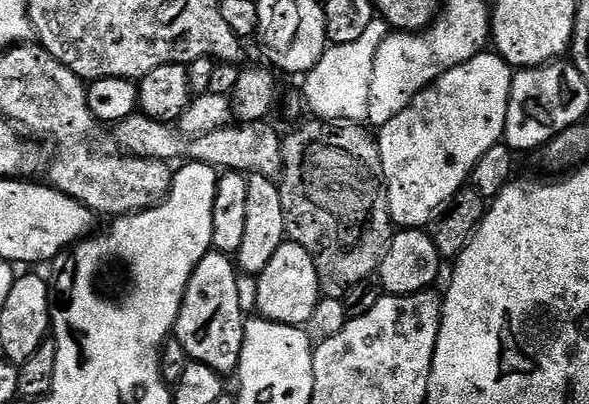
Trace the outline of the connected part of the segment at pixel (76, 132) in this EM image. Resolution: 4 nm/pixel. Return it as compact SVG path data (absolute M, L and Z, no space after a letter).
M44 48L41 49L39 52L39 130L35 136L48 137L59 147L59 157L51 164L50 187L64 192L66 196L72 196L100 217L118 218L133 216L136 212L148 212L150 208L162 204L170 196L175 181L172 165L166 160L146 160L120 154L118 151L103 152L102 142L95 140L99 136L100 125L89 110L87 89L88 85L80 76L73 74L73 70L69 70L61 62L57 62L57 58L50 56Z

